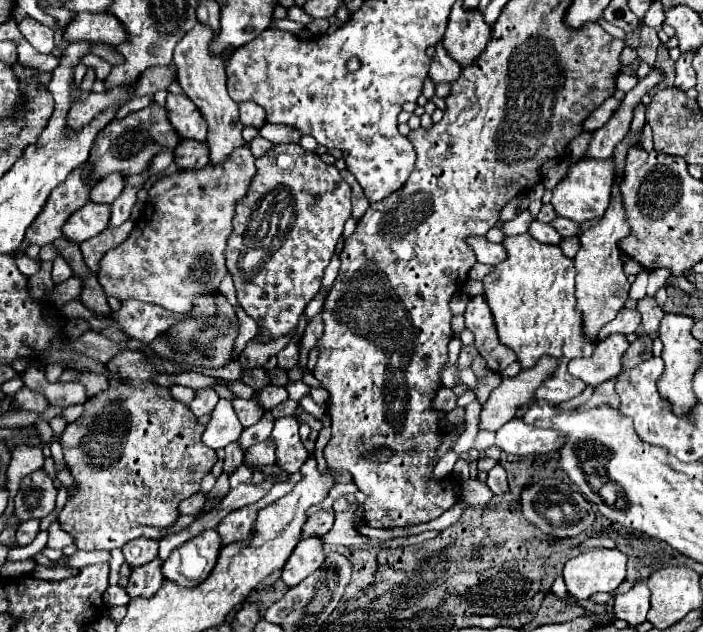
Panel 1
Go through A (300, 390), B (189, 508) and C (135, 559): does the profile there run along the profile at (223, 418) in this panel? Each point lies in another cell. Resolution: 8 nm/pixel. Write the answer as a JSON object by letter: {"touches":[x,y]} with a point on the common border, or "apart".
{"A":"apart","B":"apart","C":"apart"}

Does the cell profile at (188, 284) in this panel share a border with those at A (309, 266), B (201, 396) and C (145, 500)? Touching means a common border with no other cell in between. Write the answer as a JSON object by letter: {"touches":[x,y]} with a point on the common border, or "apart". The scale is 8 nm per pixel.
{"A":{"touches":[234,215]},"B":"apart","C":{"touches":[100,285]}}

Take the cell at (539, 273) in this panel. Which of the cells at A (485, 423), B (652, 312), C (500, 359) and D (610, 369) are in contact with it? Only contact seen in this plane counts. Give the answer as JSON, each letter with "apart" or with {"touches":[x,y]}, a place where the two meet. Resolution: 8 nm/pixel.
{"A":{"touches":[551,372]},"B":"apart","C":{"touches":[496,328]},"D":{"touches":[575,358]}}

